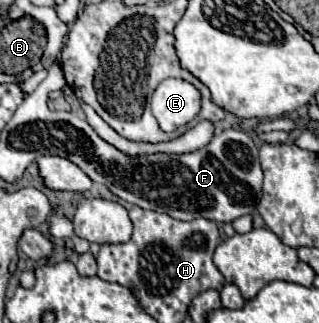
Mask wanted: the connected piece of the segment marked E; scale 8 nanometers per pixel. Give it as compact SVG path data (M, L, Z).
M166 78L156 86L150 108L158 126L164 132L174 132L198 116L200 92L186 80Z

